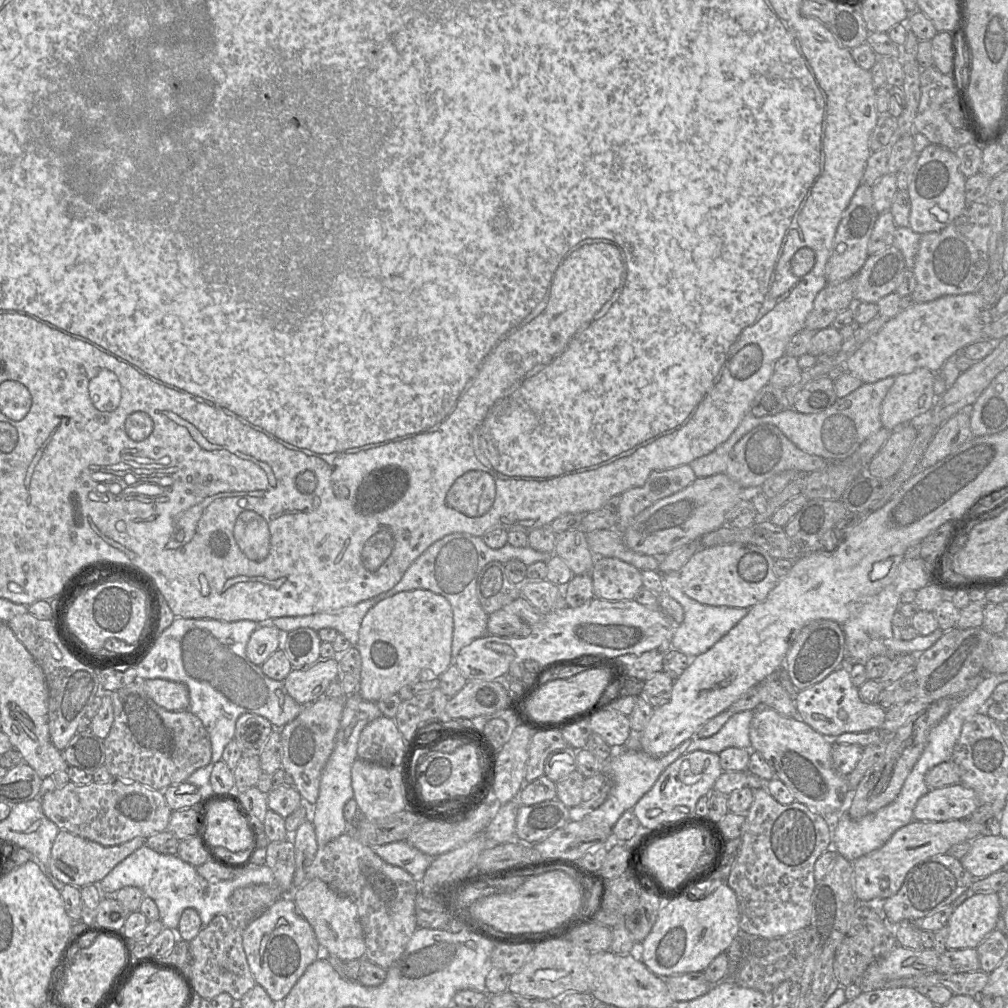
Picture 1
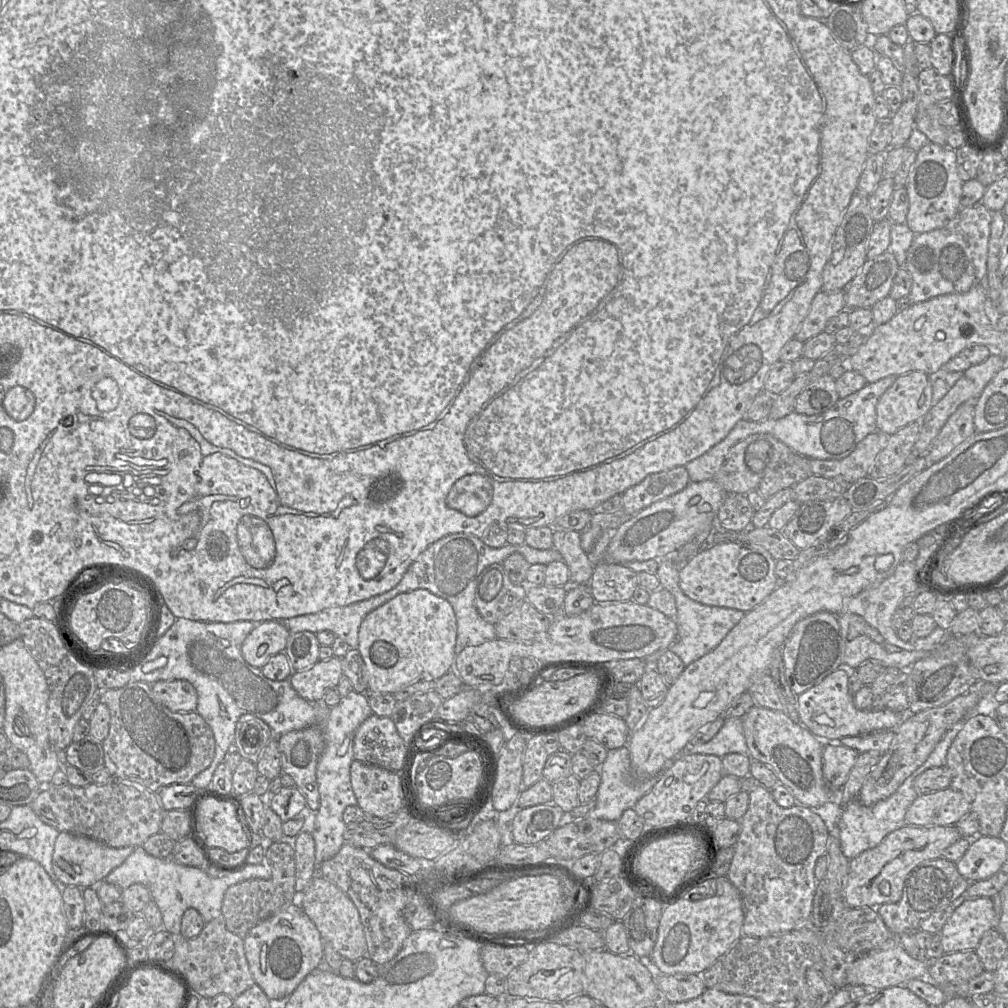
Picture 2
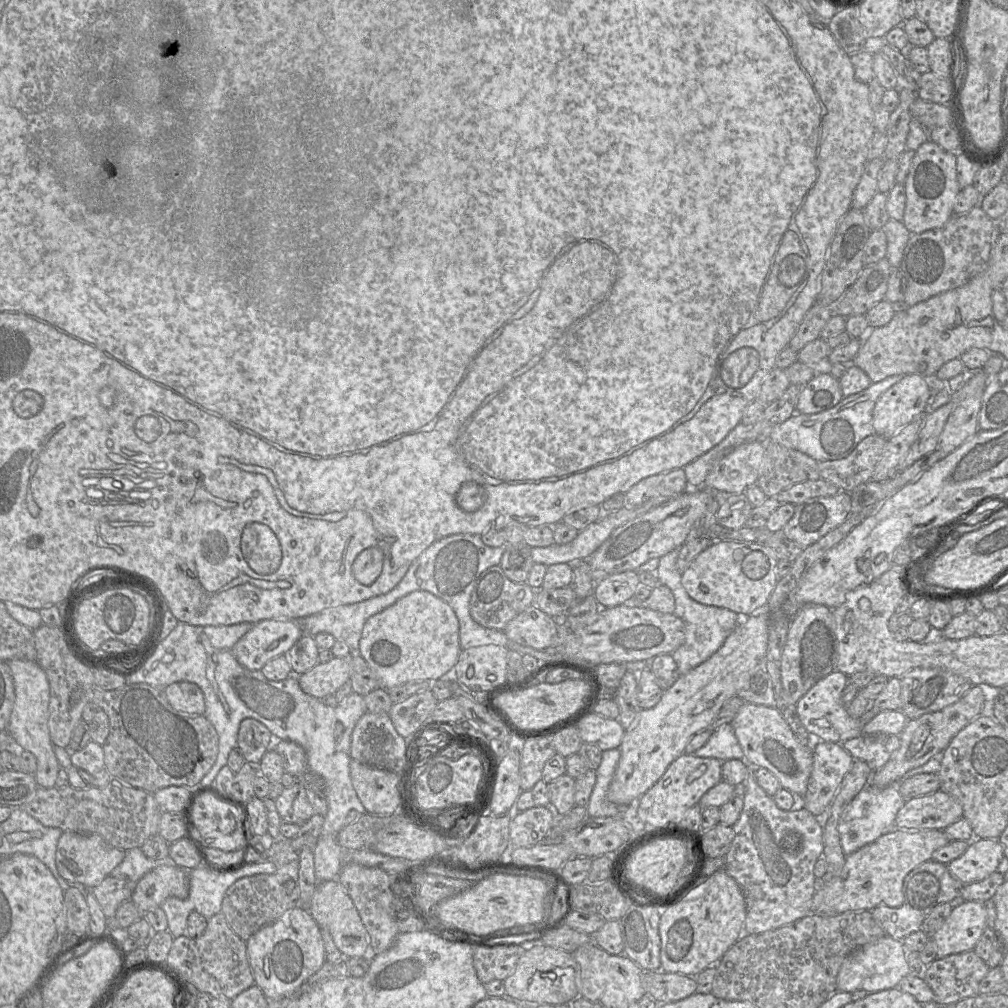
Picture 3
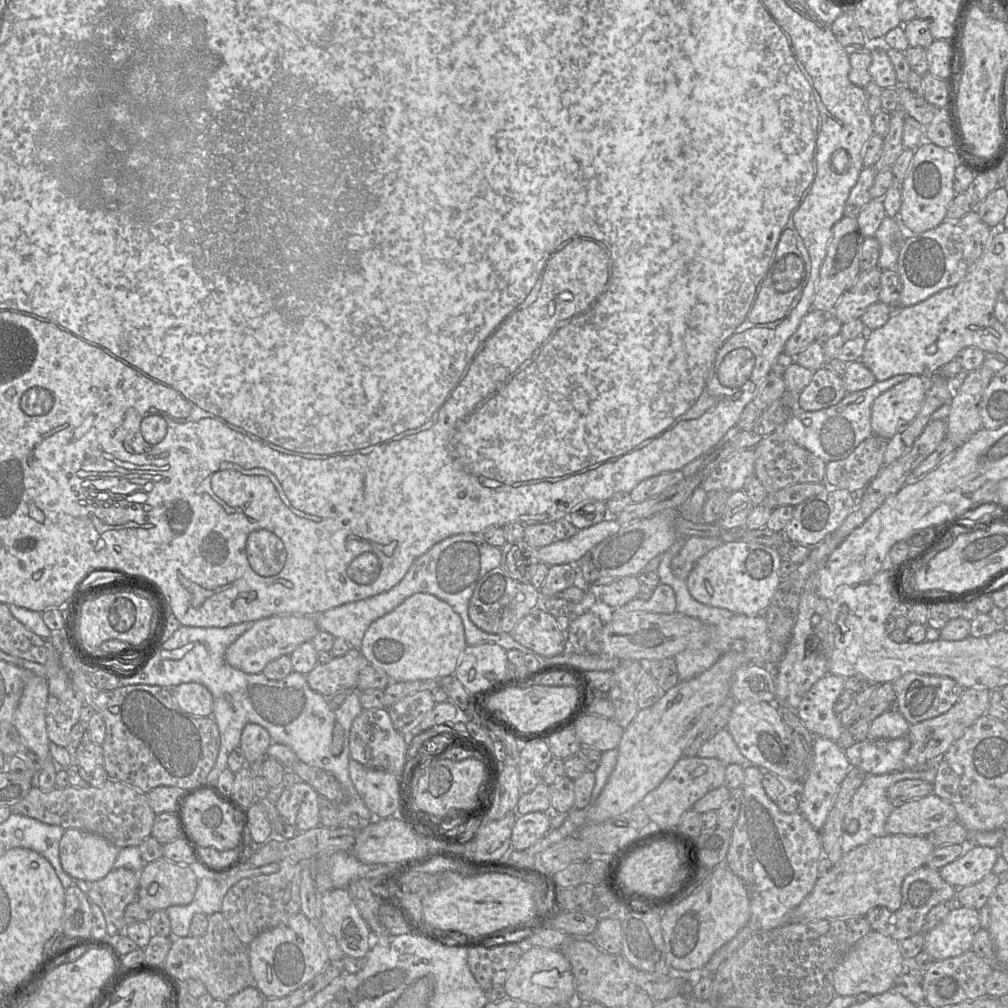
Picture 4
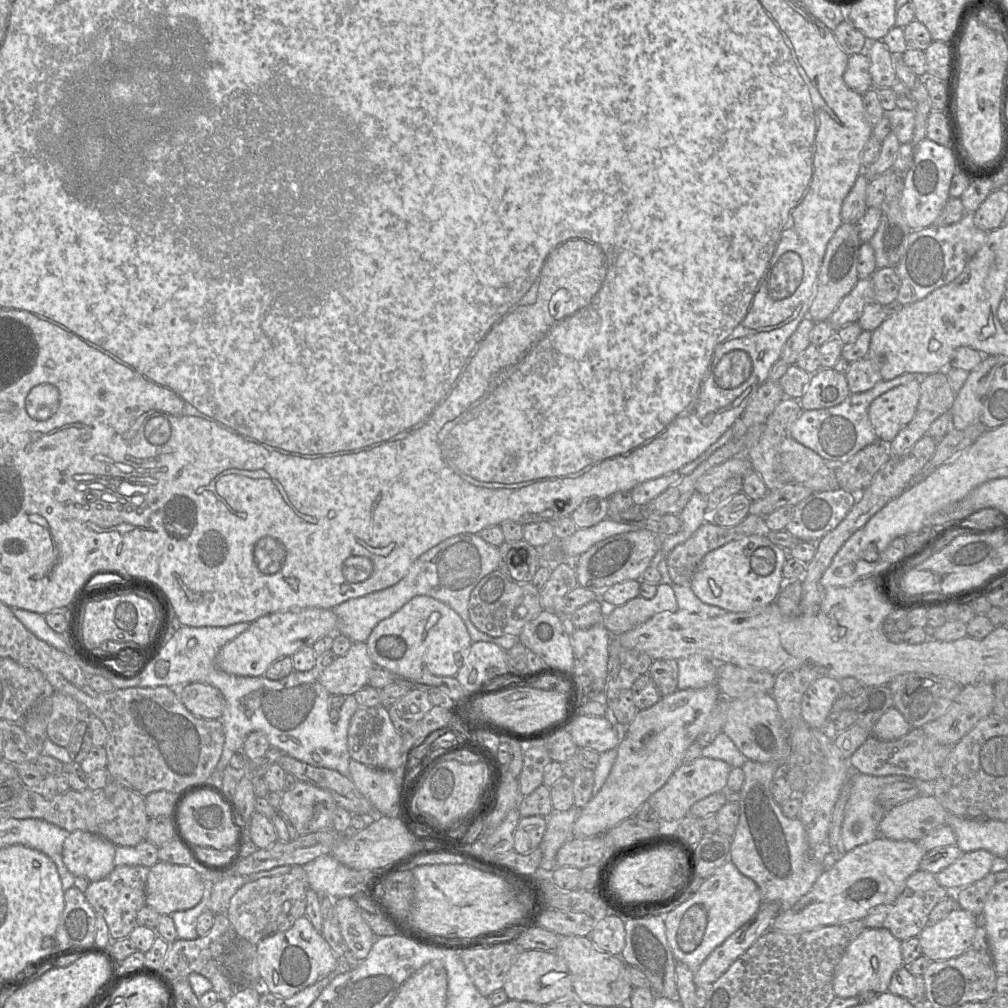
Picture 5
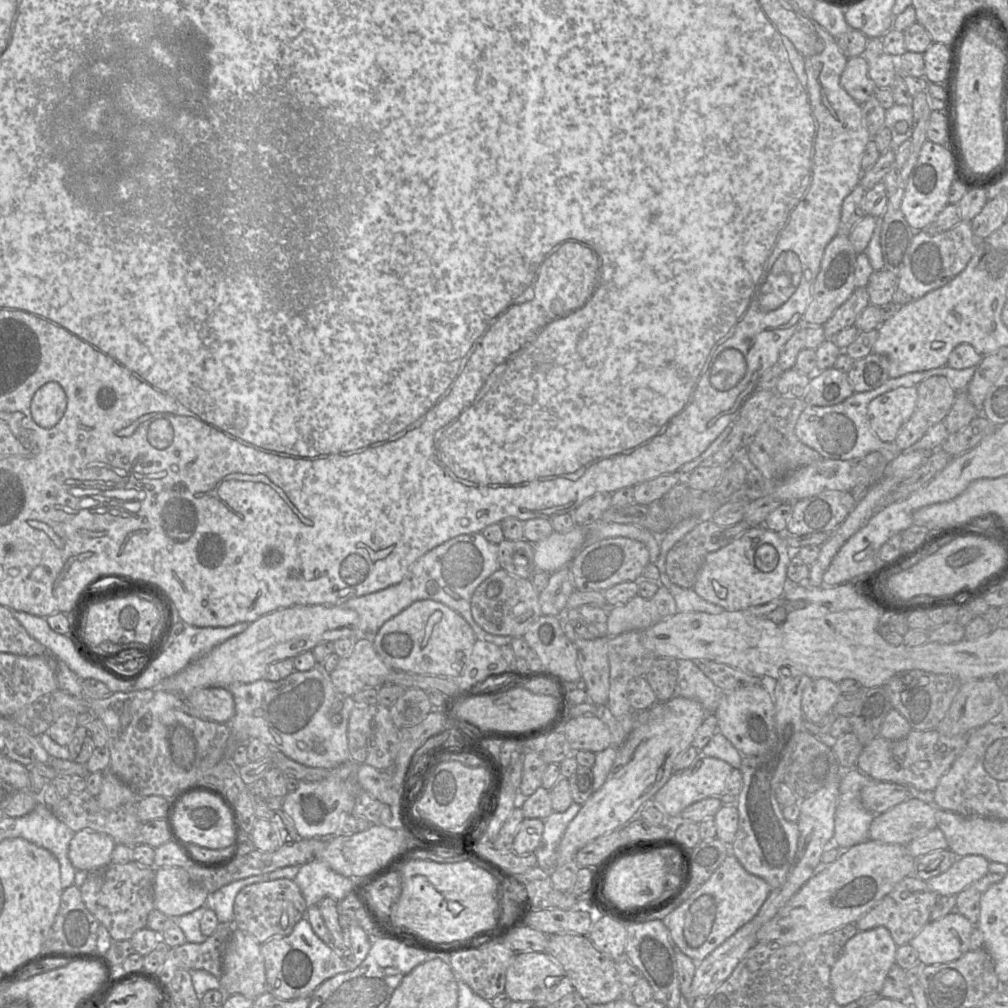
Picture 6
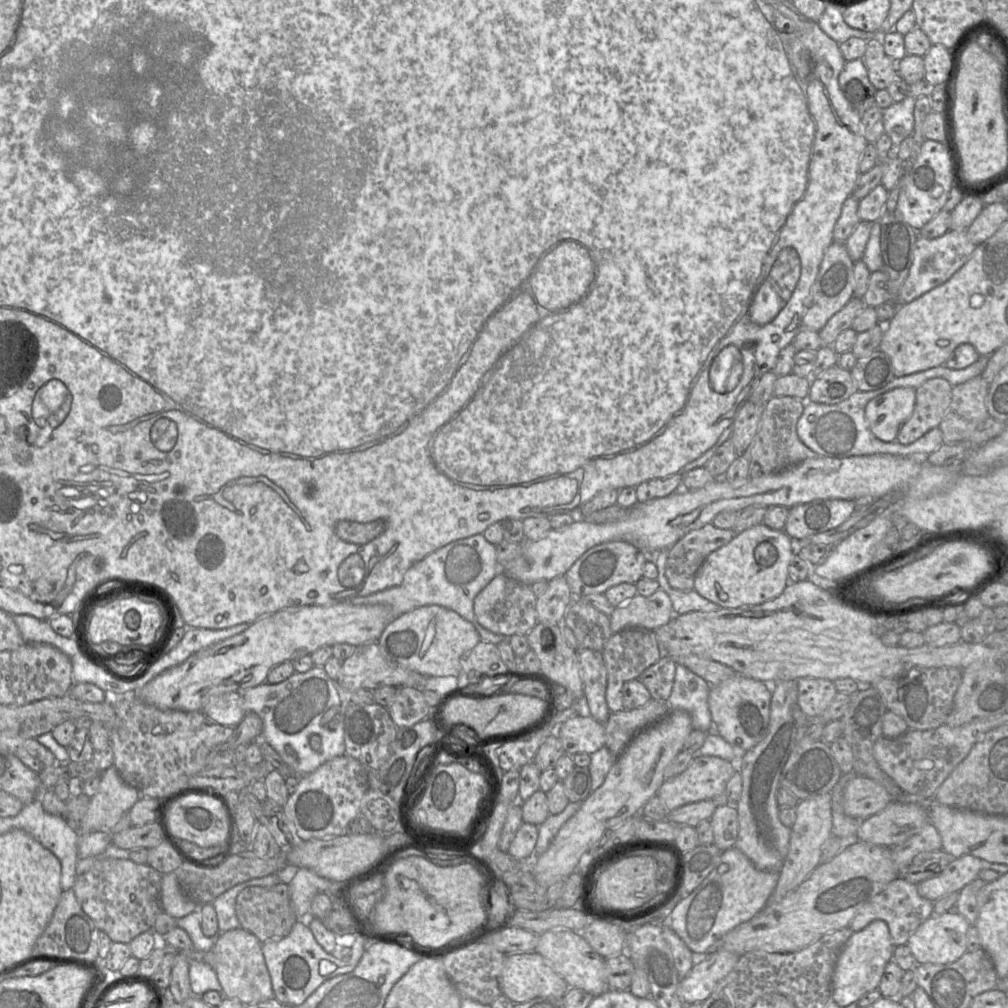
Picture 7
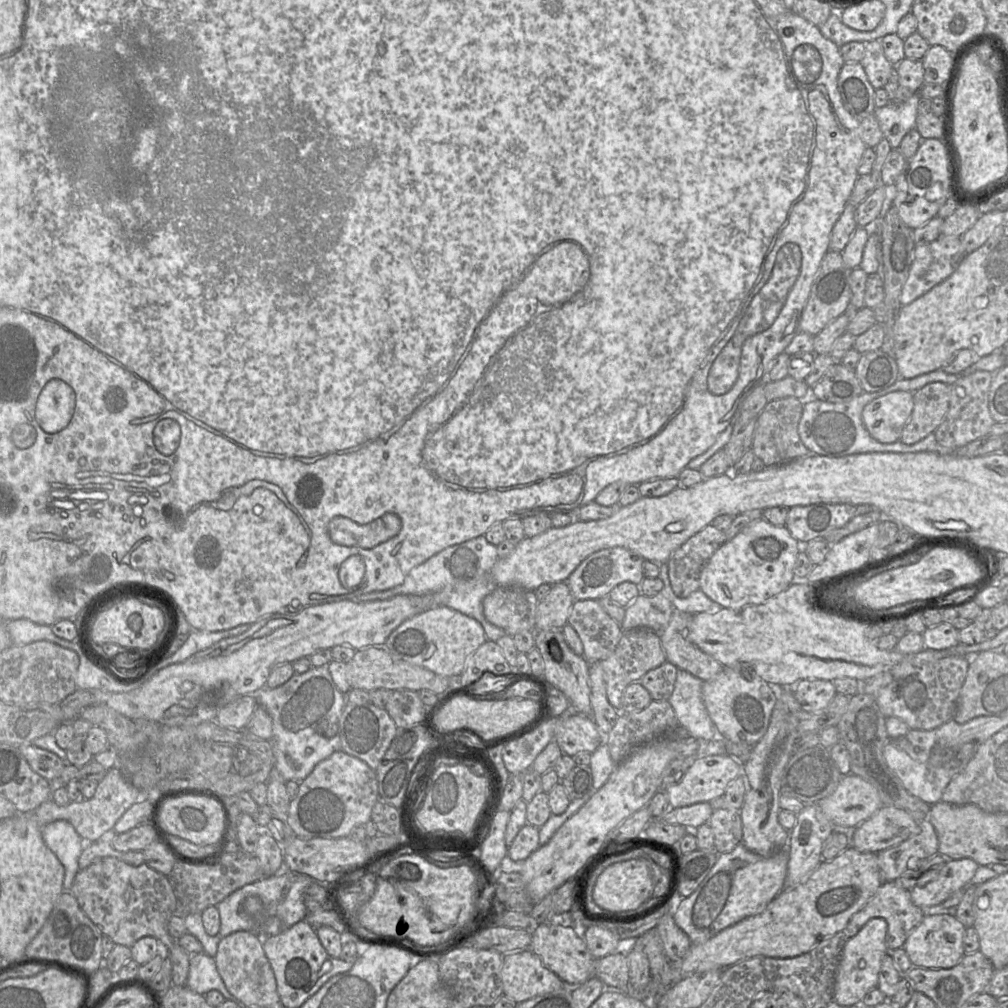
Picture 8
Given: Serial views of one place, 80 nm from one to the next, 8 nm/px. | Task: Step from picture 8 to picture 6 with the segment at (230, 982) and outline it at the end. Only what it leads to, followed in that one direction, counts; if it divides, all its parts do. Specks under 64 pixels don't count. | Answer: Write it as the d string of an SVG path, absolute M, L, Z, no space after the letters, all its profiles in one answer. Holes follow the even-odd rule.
M233 928L223 955L220 983L226 995L241 994L250 1000L267 991L261 944L252 935Z

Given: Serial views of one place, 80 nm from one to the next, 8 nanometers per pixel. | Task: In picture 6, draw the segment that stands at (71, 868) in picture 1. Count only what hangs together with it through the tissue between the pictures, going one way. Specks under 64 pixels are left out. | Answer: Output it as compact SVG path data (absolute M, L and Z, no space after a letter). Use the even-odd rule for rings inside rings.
M94 830L75 832L69 843L68 857L76 870L96 871L111 863L114 840Z

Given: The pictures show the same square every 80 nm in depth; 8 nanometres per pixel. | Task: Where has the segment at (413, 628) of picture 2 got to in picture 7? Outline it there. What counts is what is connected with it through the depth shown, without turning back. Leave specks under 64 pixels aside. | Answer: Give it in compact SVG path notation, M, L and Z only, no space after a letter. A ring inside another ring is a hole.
M439 605L421 606L394 618L377 640L389 661L429 677L458 677L465 657L480 641L471 622Z

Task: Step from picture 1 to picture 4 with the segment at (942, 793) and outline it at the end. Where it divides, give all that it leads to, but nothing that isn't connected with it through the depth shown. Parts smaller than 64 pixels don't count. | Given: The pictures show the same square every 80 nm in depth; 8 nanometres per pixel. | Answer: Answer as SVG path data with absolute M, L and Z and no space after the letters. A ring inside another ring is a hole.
M934 793L895 805L885 831L889 835L930 836L957 821L955 808Z

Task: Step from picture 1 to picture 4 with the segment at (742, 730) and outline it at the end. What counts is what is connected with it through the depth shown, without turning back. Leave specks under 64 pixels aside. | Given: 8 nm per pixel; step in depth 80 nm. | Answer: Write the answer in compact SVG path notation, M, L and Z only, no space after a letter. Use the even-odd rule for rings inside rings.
M727 728L720 730L714 737L707 740L697 752L697 756L715 758L724 765L738 764L745 767L748 763Z

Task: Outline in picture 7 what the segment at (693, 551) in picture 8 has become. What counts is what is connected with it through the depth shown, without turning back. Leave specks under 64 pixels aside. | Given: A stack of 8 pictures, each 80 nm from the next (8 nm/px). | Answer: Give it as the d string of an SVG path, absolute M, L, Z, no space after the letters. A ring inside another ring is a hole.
M712 522L688 532L668 551L665 576L670 586L681 591L693 590L695 576L706 557L734 536L733 529L717 528Z

